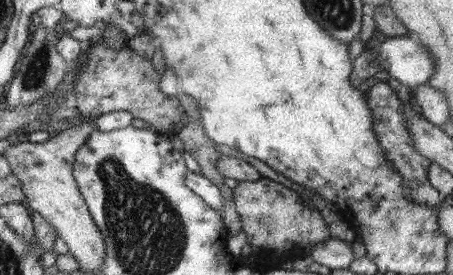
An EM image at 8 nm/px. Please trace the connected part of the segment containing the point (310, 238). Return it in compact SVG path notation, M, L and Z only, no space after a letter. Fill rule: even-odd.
M262 178L257 182L239 182L232 189L232 200L239 212L247 243L256 250L265 247L280 256L305 247L310 253L317 244L331 238L322 212L305 207L299 193L277 181Z

